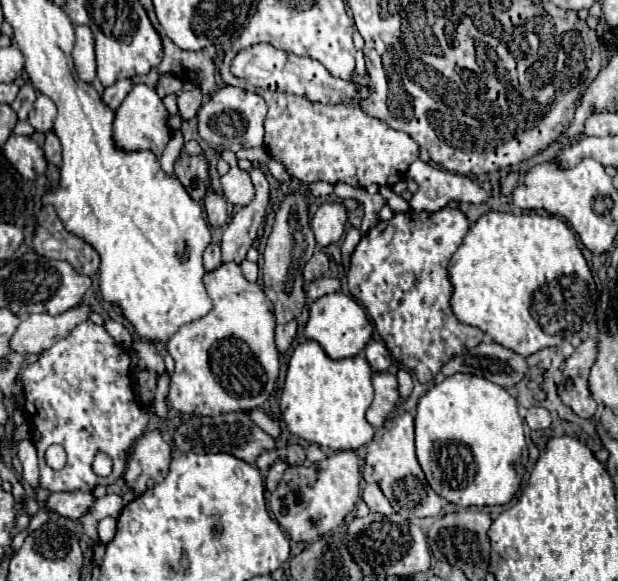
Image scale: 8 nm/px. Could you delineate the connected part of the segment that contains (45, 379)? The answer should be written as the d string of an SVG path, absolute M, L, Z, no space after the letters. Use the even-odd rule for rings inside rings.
M86 319L78 323L68 337L44 351L34 365L22 369L22 383L26 399L24 417L36 433L40 487L50 493L90 493L98 485L116 483L124 473L132 443L144 433L148 423L148 413L134 395L130 355L126 349L122 349L102 325ZM52 443L60 443L68 455L60 471L50 469L44 461L44 451ZM98 451L112 459L112 473L108 477L98 477L92 471L92 461Z

